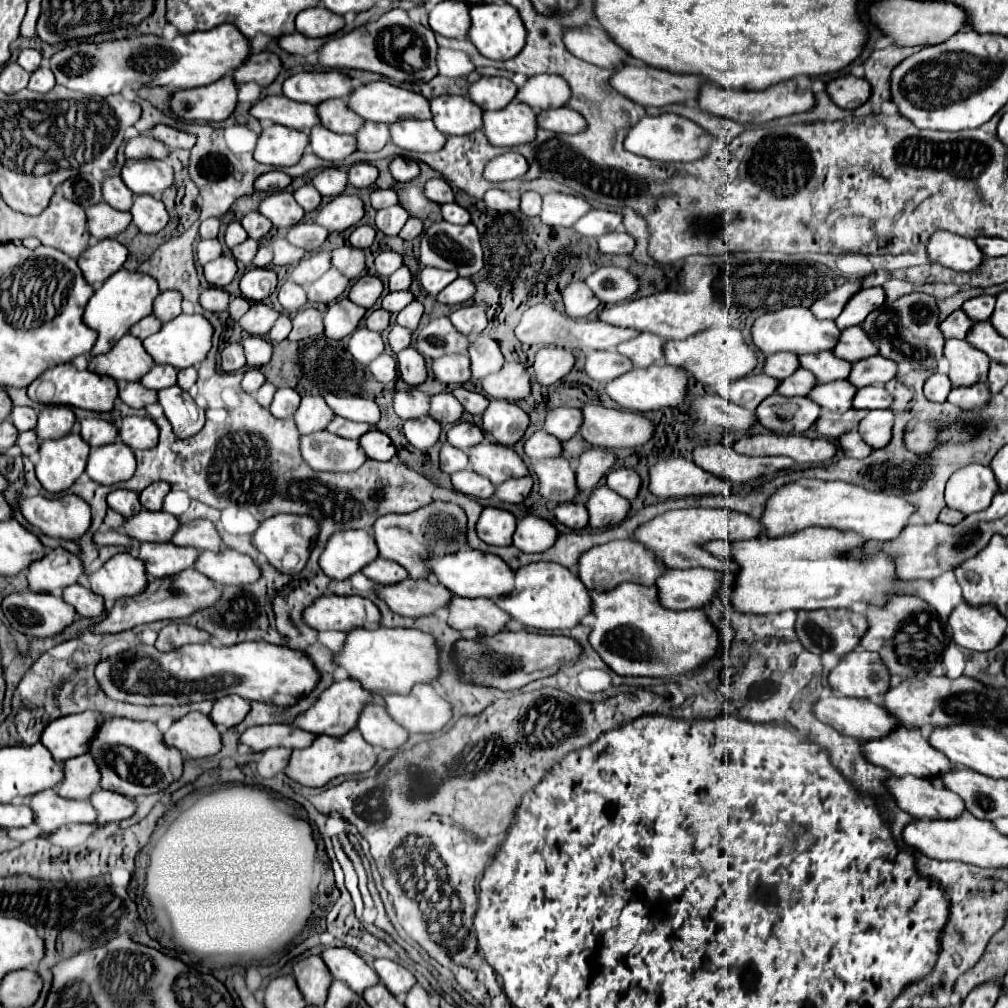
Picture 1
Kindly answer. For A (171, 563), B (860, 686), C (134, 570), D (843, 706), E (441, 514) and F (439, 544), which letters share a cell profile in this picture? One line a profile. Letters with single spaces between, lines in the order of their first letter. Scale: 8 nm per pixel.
A
B
C
D
E F

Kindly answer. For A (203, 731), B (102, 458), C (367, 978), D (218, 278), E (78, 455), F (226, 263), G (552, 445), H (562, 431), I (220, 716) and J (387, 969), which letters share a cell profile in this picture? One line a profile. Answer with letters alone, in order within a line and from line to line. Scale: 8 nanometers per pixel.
A
B
C
D F
E
G
H
I
J

